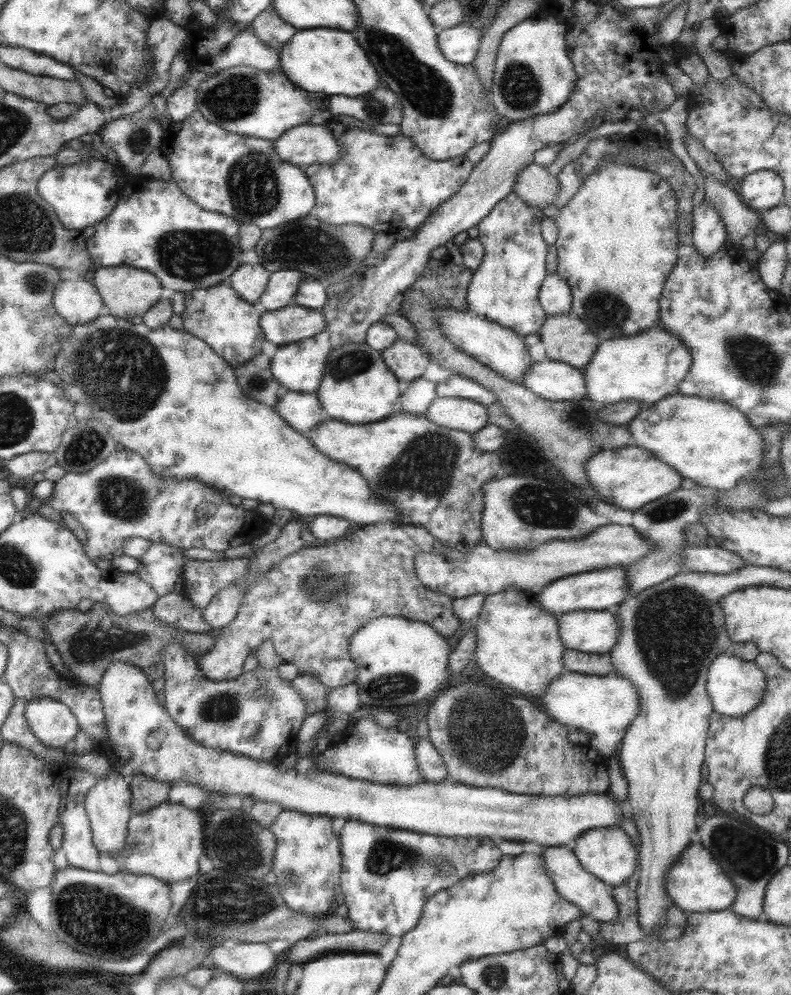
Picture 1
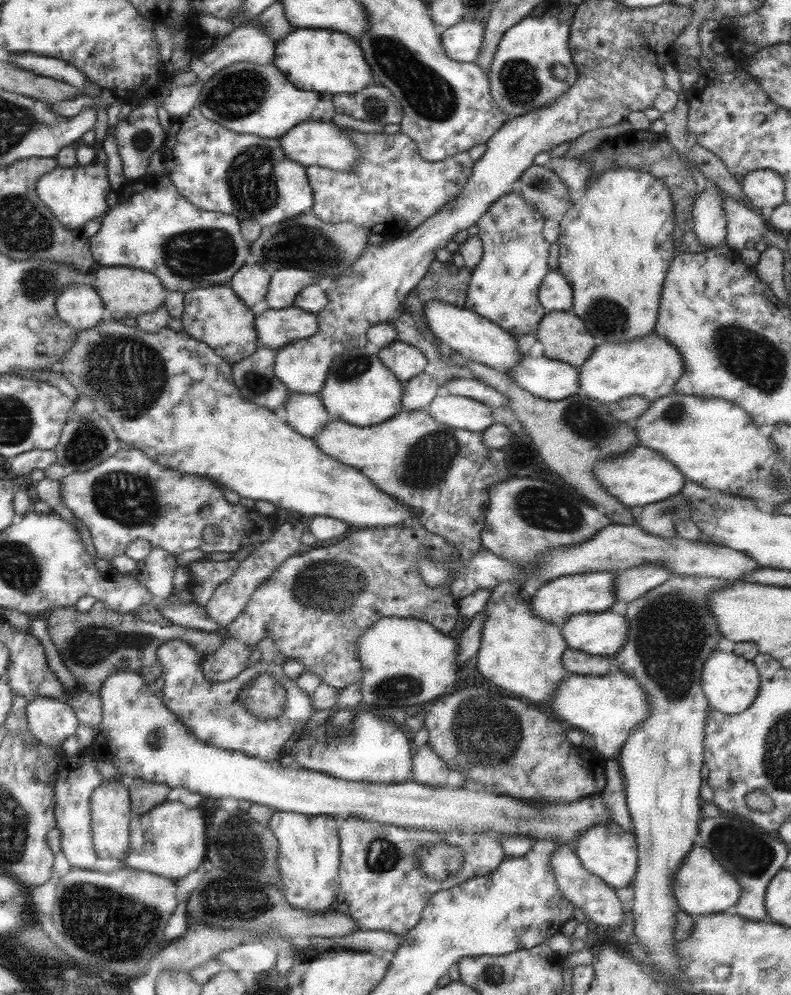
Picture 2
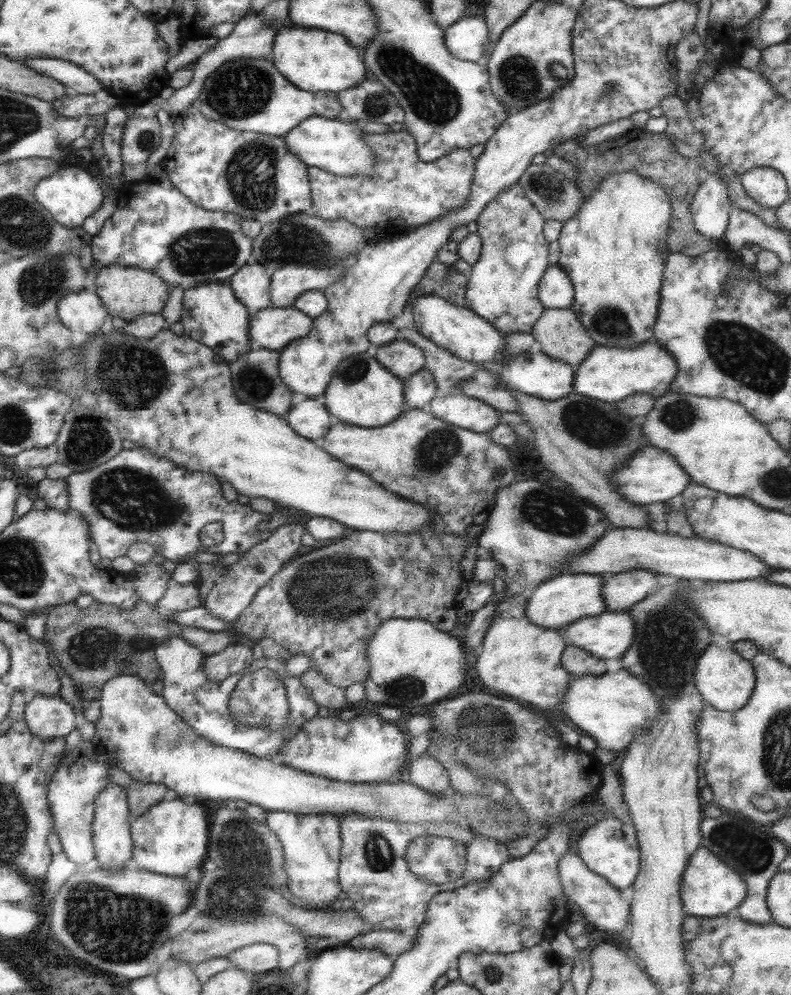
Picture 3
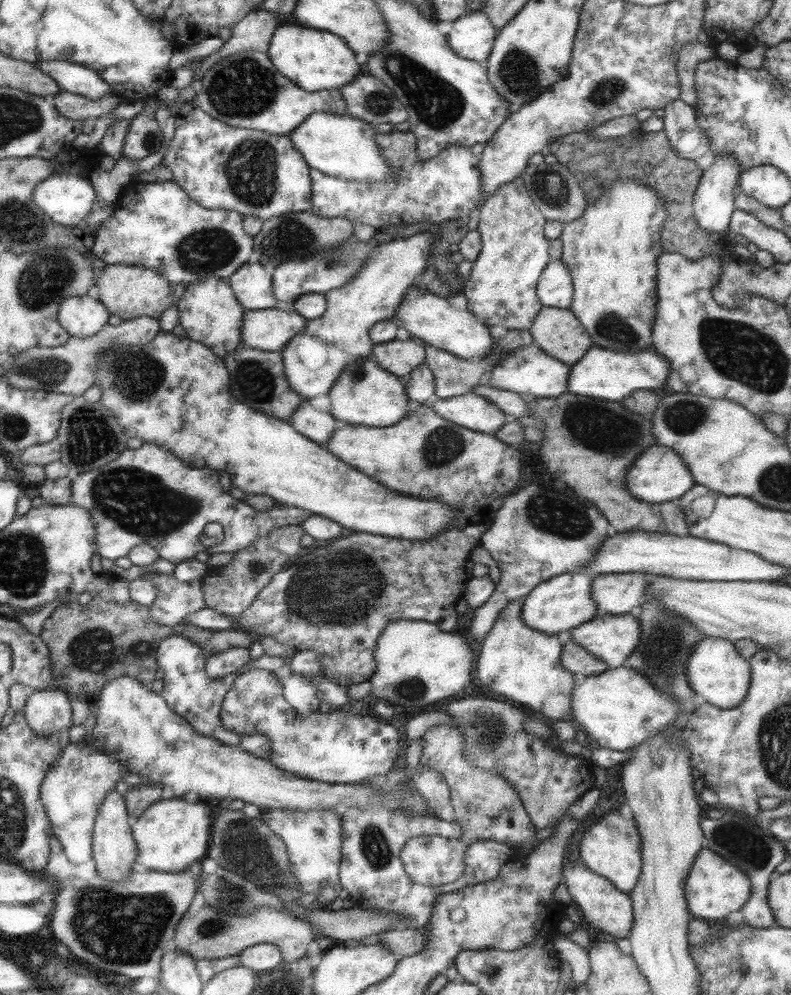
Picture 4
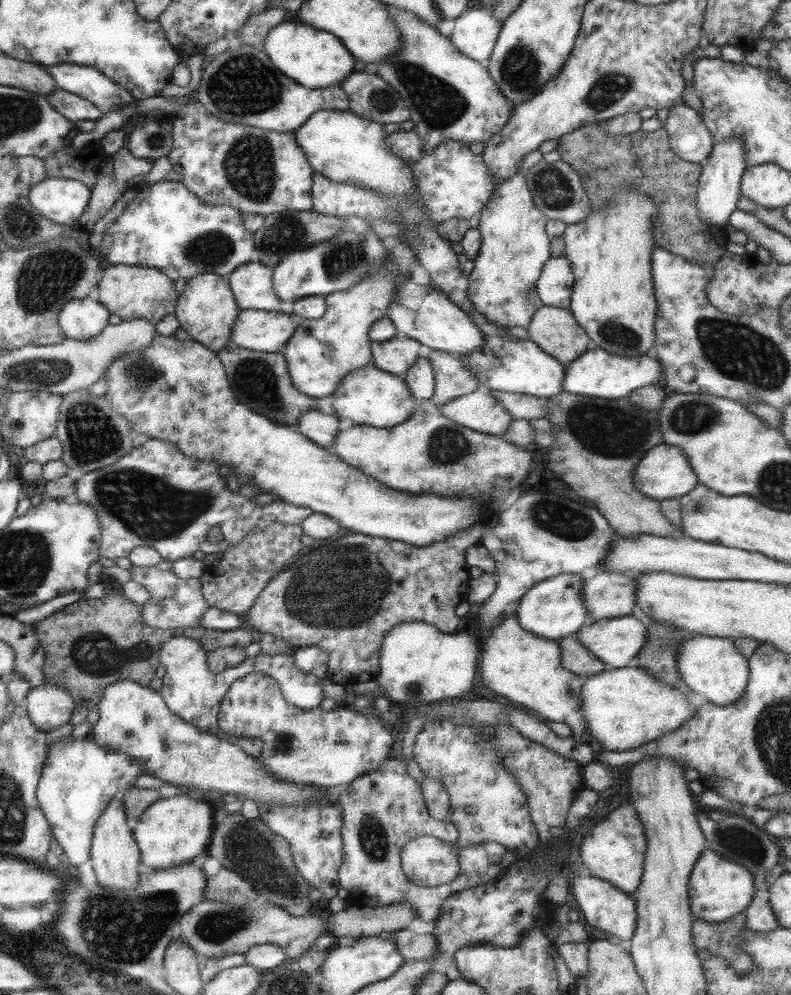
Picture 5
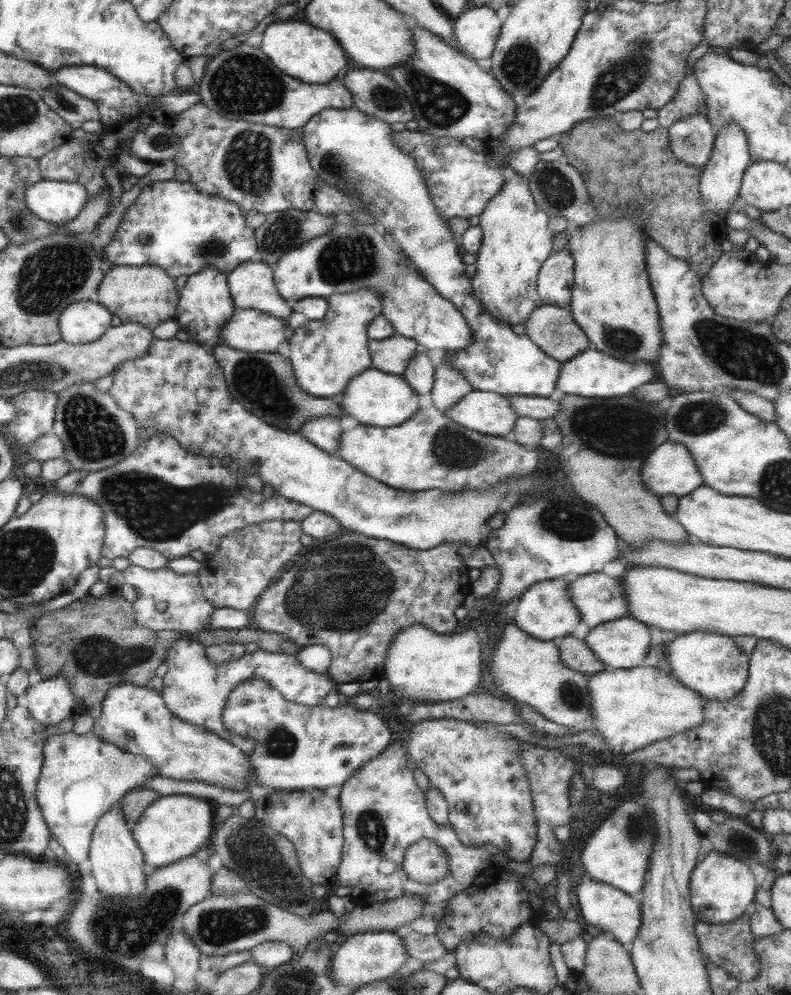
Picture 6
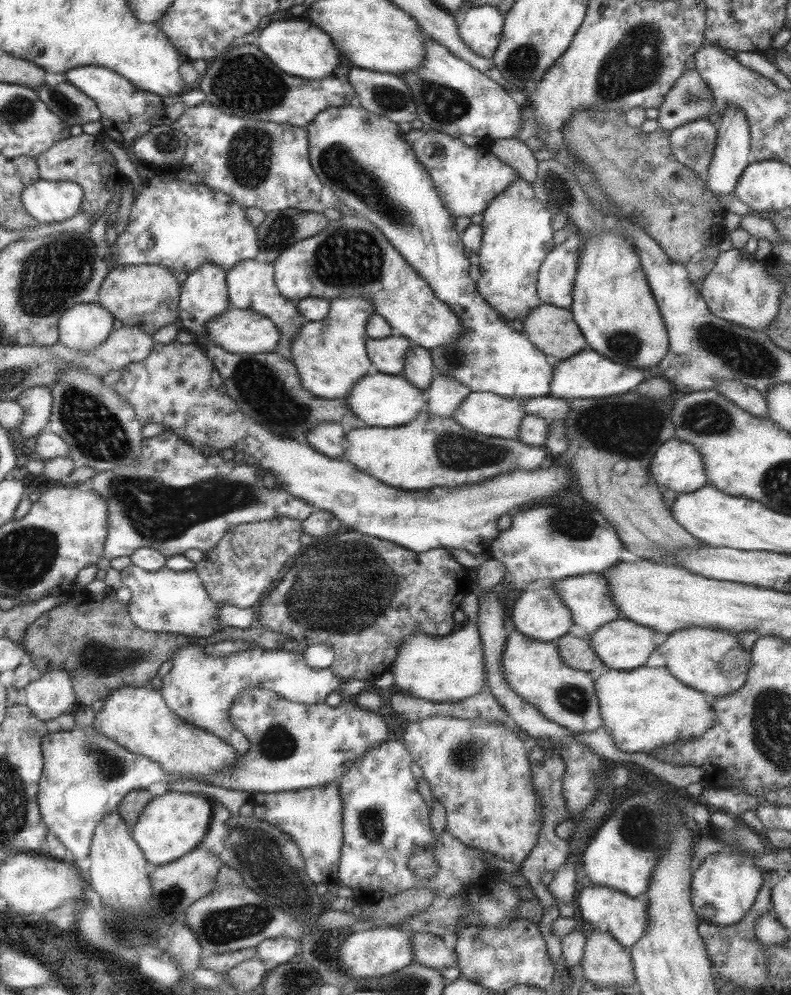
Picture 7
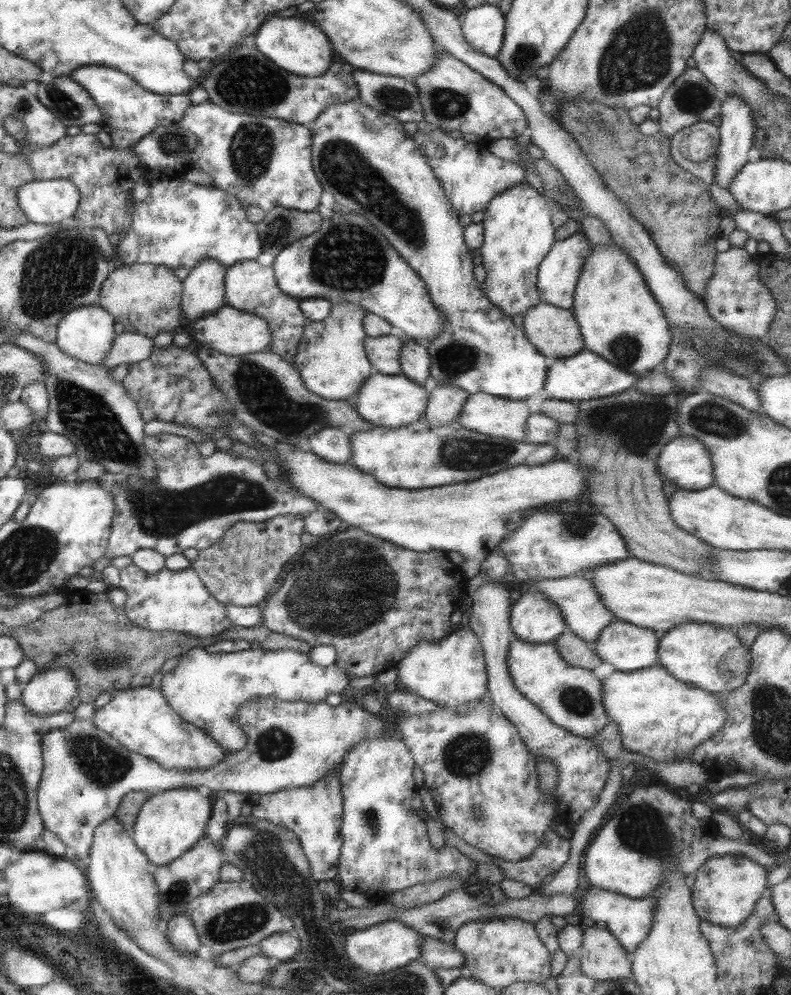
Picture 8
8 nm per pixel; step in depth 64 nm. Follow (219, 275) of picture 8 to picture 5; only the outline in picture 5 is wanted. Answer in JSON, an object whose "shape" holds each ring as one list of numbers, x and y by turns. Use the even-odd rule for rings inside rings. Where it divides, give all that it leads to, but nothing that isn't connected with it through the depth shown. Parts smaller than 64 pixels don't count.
{"shape":[[202,274,187,280,184,291,178,297,174,316,179,322,179,327,188,333,189,339,218,354,218,351,232,344,231,330,240,310,225,277,216,274]]}

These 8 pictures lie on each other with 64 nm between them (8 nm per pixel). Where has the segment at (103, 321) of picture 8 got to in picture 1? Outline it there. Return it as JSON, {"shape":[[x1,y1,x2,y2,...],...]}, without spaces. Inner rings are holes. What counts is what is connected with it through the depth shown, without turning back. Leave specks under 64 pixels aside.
{"shape":[[64,280,54,290,54,311,68,324,90,324,105,312,104,303,92,281]]}

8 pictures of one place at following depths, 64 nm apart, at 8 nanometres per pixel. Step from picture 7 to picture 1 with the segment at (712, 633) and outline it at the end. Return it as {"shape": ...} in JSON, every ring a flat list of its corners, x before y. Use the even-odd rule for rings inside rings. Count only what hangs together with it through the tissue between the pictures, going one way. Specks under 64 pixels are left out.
{"shape":[[722,653,710,663,706,680,706,693,710,698,713,711,730,718,749,714,765,694,765,676,754,661,746,661,737,656]]}

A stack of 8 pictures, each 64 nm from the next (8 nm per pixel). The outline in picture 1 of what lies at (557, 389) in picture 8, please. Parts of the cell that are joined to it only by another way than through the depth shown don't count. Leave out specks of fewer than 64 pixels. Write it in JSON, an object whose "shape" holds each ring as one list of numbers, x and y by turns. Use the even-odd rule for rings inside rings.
{"shape":[[658,320,654,326,634,337,600,342,590,362,582,368,586,395,601,406,638,401,642,410,648,410,658,400,678,393,678,383,686,377,690,365,690,350,680,340,667,334]]}

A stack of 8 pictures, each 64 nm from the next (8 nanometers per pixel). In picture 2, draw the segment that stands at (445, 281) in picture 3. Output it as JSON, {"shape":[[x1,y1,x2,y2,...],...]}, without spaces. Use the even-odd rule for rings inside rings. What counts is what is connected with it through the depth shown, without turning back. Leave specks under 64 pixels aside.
{"shape":[[436,259,428,273,404,300,404,312,410,312,421,334,432,336,424,320,424,303,438,299,464,308,471,271,457,268,452,262,438,262]]}

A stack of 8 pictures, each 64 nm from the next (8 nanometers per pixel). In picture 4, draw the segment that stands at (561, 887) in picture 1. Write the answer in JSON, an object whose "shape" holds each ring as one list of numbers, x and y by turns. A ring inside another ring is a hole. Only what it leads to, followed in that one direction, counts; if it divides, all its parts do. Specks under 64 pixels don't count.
{"shape":[[577,856,572,860,574,862,566,868,566,872,563,870,562,877,572,900,582,910,586,922,616,938,628,938,634,920,633,904,628,897,629,893,618,890,607,878,594,874]]}

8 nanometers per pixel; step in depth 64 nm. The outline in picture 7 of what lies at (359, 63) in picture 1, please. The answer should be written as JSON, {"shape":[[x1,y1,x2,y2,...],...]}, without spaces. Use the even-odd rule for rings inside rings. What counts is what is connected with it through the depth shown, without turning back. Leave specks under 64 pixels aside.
{"shape":[[284,17,282,20,270,22,261,32,258,38,258,48,280,69,282,73,290,76,313,80,329,77,332,71,342,63,343,57,336,48,332,38,328,36,321,28,318,28,312,22,301,21,297,18]]}

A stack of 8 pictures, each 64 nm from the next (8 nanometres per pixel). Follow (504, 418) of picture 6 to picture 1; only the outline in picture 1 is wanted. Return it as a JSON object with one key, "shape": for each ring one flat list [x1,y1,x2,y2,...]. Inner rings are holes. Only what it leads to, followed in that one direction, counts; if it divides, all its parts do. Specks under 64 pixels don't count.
{"shape":[[437,396,425,415,438,426,476,433,489,424,486,408,482,403,466,398]]}

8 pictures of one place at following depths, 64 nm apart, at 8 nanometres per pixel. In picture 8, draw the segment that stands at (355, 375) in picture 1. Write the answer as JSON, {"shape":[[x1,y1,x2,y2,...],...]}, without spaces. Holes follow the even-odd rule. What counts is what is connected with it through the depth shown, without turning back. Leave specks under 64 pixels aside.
{"shape":[[373,373,362,384,356,397,352,399,357,418,362,418,374,426,394,426,400,428,420,420,425,416,429,391,416,381,402,375]]}

